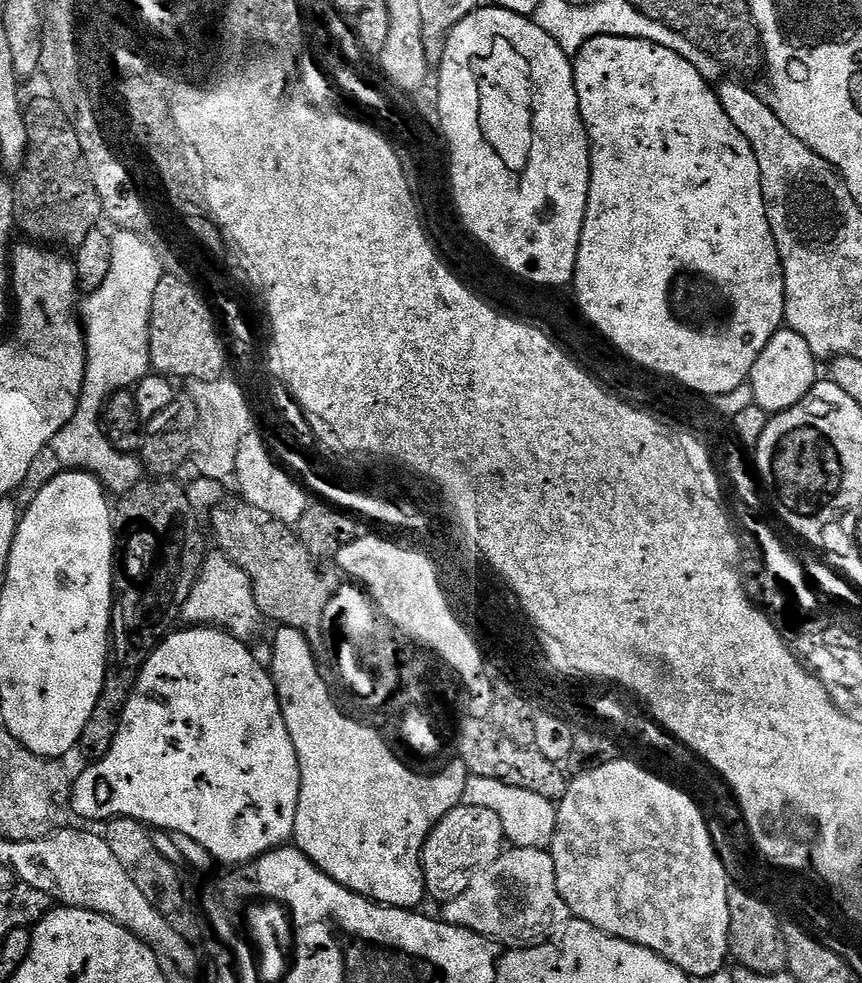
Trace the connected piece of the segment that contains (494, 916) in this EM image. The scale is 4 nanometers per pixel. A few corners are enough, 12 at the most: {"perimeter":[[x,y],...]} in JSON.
{"perimeter":[[509,847],[444,923],[535,946],[570,919],[554,858]]}

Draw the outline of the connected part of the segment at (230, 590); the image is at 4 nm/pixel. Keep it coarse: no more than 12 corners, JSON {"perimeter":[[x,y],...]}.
{"perimeter":[[209,555],[186,598],[188,626],[260,636],[251,578]]}

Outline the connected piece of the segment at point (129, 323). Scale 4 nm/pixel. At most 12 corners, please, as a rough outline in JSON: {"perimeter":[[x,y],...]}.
{"perimeter":[[112,236],[110,274],[78,308],[88,349],[74,418],[51,446],[116,496],[144,478],[101,424],[152,368],[160,256]]}

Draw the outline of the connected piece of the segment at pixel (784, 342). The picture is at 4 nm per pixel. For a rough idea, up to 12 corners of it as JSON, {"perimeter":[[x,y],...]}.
{"perimeter":[[781,327],[752,367],[755,407],[790,410],[818,382],[806,338]]}

